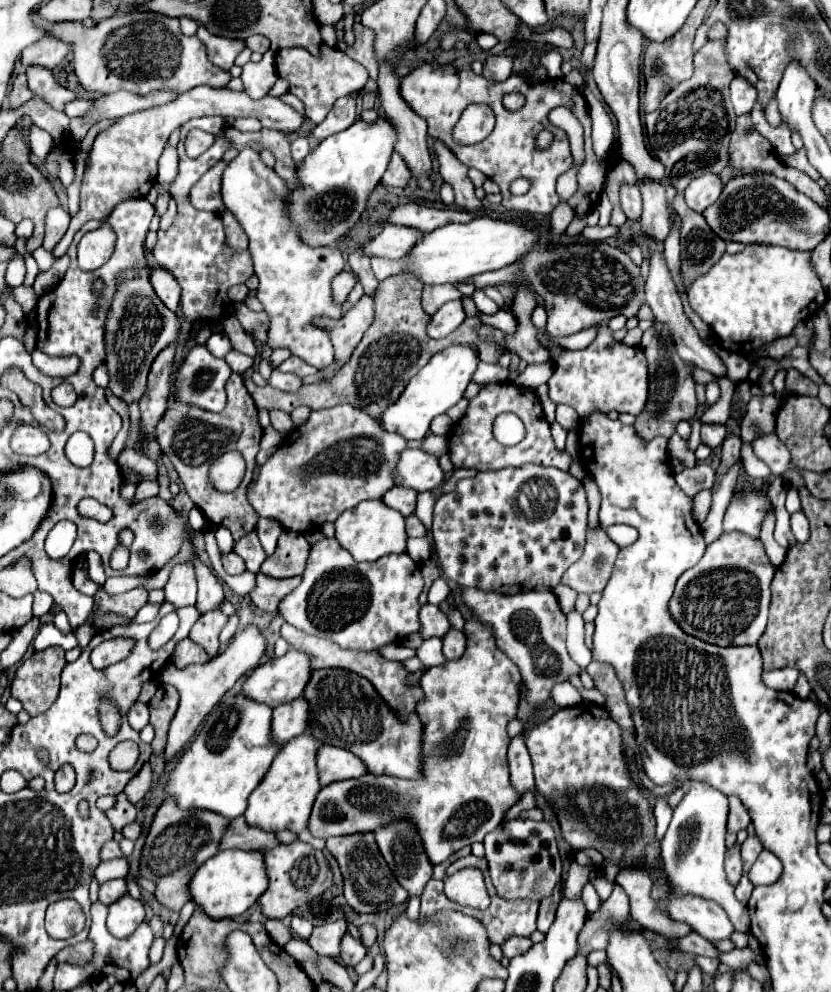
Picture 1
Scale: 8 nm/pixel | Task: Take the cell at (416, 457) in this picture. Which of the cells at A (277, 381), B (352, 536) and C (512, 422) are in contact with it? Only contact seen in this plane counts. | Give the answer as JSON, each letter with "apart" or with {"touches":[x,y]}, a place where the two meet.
{"A":"apart","B":"apart","C":"apart"}

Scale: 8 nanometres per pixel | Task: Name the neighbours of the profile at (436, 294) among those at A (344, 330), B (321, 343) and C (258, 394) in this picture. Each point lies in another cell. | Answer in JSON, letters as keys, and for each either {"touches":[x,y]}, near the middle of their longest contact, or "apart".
{"A":"apart","B":"apart","C":{"touches":[421,304]}}

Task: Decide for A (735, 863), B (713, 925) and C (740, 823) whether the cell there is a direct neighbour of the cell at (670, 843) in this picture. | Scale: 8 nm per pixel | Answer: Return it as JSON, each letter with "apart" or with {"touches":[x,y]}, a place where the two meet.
{"A":{"touches":[725,870]},"B":{"touches":[713,901]},"C":{"touches":[727,814]}}

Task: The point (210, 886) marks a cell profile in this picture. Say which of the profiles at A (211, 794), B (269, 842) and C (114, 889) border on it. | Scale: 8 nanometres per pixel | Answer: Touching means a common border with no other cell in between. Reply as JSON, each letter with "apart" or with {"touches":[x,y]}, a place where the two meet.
{"A":"apart","B":{"touches":[242,849]},"C":"apart"}

